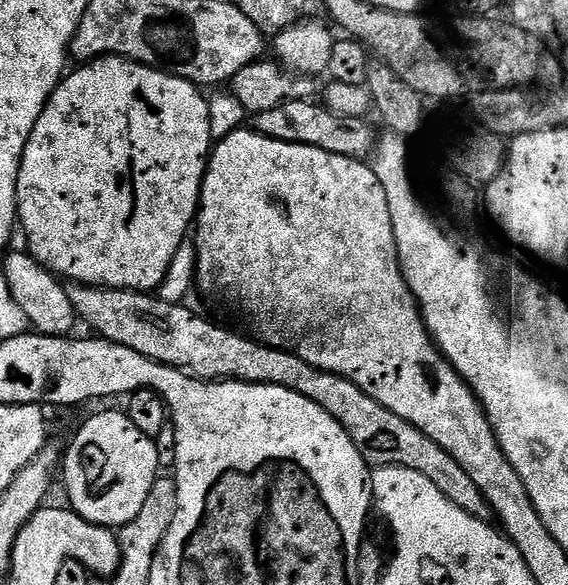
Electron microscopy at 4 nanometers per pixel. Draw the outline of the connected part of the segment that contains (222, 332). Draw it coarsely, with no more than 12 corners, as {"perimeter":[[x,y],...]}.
{"perimeter":[[66,287],[95,336],[193,379],[292,389],[359,456],[422,473],[460,509],[486,500],[420,429],[289,349],[181,303]]}

